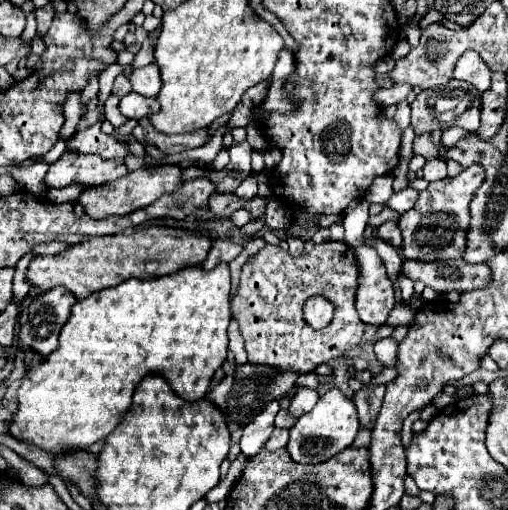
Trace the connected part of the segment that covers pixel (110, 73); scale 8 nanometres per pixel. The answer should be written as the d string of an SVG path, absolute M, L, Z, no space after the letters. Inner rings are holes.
M114 63L110 65L99 77L99 93L97 96L98 104L104 108L105 102L112 94L112 88L115 78L123 73L123 67Z

